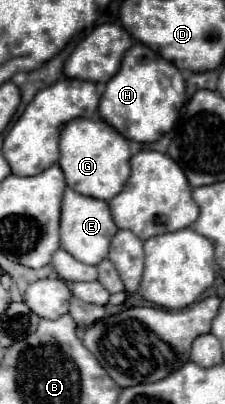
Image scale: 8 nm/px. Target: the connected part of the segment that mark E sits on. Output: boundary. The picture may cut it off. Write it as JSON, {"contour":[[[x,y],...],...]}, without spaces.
{"contour":[[[66,189],[62,197],[62,219],[60,219],[60,245],[86,265],[98,265],[110,247],[110,239],[116,235],[118,227],[112,221],[112,213],[106,201],[84,197],[72,189]]]}

